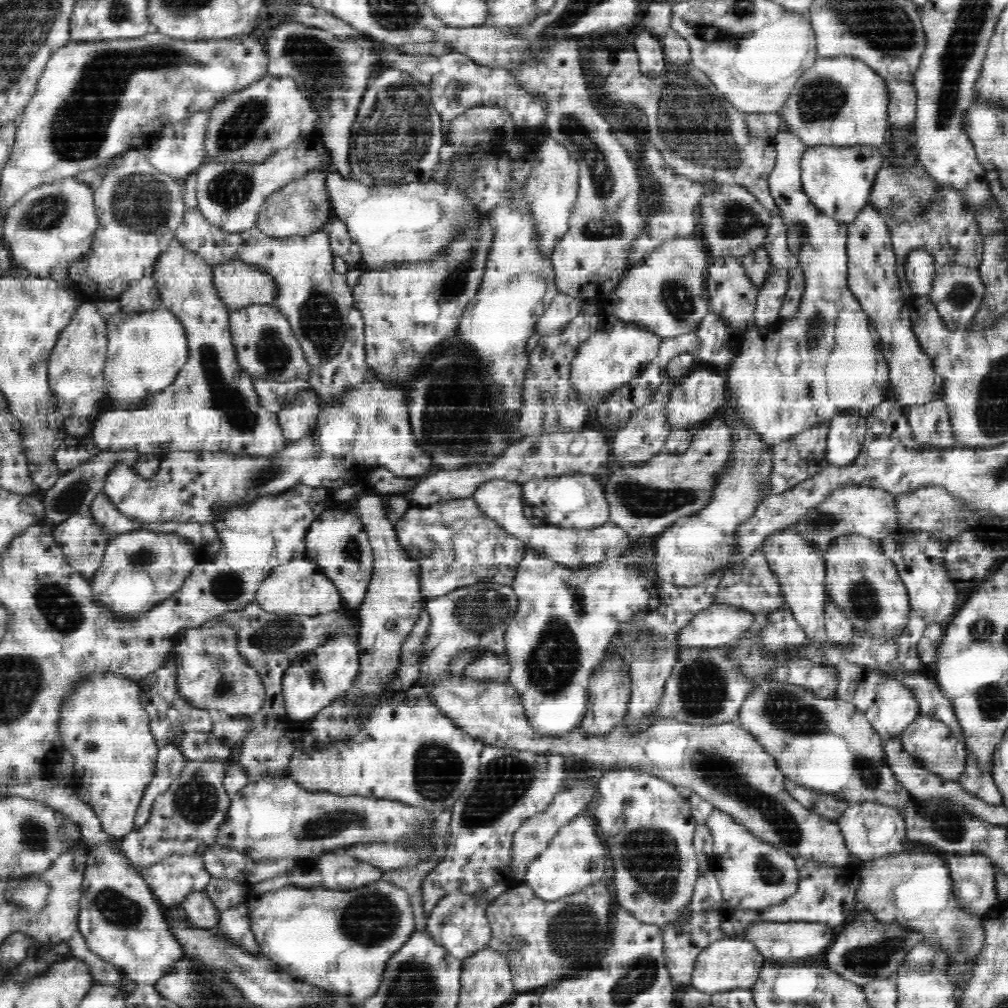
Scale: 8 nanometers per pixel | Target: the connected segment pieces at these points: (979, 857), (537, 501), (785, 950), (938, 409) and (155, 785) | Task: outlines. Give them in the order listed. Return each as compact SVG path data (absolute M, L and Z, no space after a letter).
M958 853L946 854L944 858L948 862L950 877L954 884L953 893L966 909L964 913L988 914L998 902L997 866L994 866L992 860L982 853L964 854L964 856L958 856Z
M566 473L521 485L528 511L533 515L541 515L544 522L578 531L594 530L609 522L610 504L606 501L602 481L592 478L592 475Z
M795 921L790 923L756 922L742 936L756 944L758 952L767 960L793 962L798 959L810 958L812 954L825 952L833 943L838 929L826 922Z
M938 386L935 390L939 398L933 403L906 408L912 439L921 446L954 448L956 441L952 435L950 415L947 414L947 403L942 396L942 388Z
M168 742L166 745L159 747L157 754L157 763L150 784L146 786L140 804L136 808L134 818L134 830L139 829L146 824L150 818L151 805L154 804L156 797L166 789L174 780L178 780L181 773L186 768L187 760L182 755L182 751L174 746L174 743Z

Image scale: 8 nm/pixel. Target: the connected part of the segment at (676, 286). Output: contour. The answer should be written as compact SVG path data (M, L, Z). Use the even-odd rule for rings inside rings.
M692 234L688 238L684 238L683 235L676 235L664 241L623 274L622 280L618 282L614 292L608 297L610 308L612 308L610 314L619 320L649 329L650 332L657 333L662 339L696 330L706 313L709 312L709 294L706 294L706 288L704 288L704 282L707 282L704 280L704 276L708 276L708 264L711 264L708 245L705 244L705 240L702 242L700 236Z

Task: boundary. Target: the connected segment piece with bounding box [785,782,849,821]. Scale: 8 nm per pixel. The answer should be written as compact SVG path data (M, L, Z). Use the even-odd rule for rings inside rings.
M788 782L785 788L794 797L794 800L798 800L806 808L832 821L839 819L849 806L849 803L842 797L836 798L833 794L822 794L803 786L794 786L792 782Z

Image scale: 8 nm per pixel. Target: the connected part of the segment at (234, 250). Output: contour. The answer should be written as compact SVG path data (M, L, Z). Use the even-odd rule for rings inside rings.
M196 207L186 209L179 224L175 242L187 251L195 252L208 264L218 265L230 260L241 260L267 272L277 286L274 305L286 313L293 332L301 343L302 352L310 367L328 363L338 354L345 341L347 316L354 308L353 294L346 275L336 273L332 260L334 254L328 246L328 226L320 227L307 236L266 236L258 227L244 232L226 232L209 220Z

